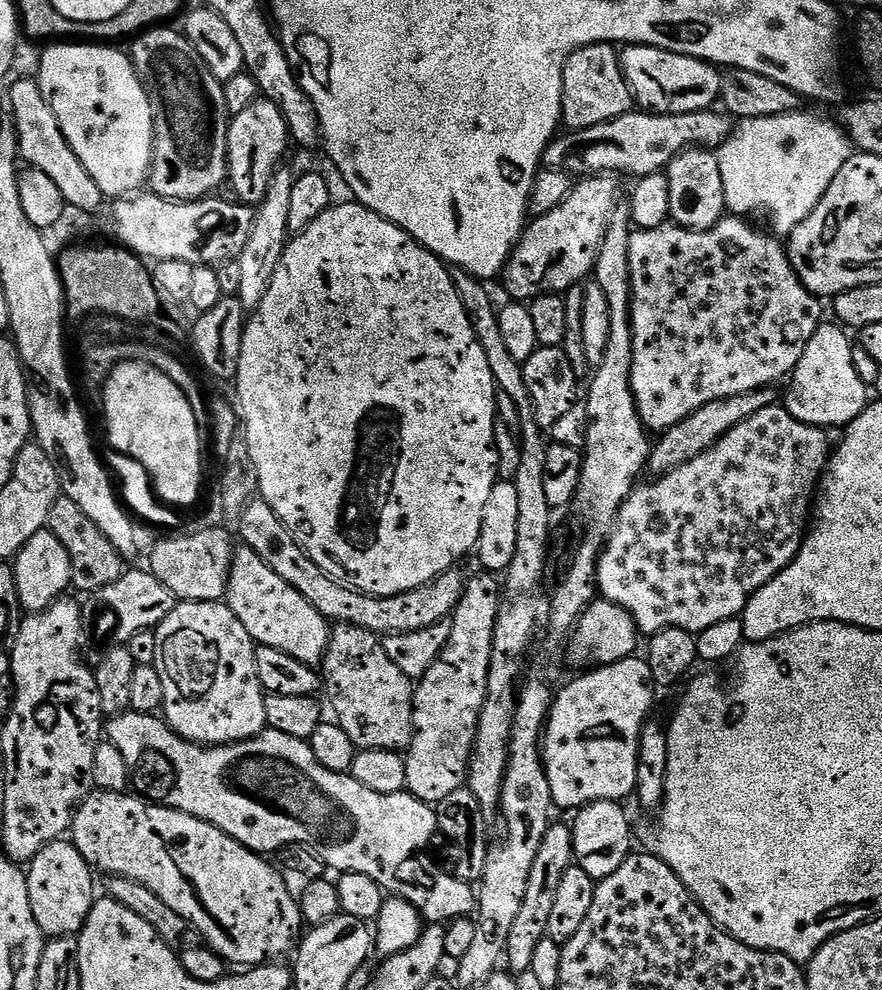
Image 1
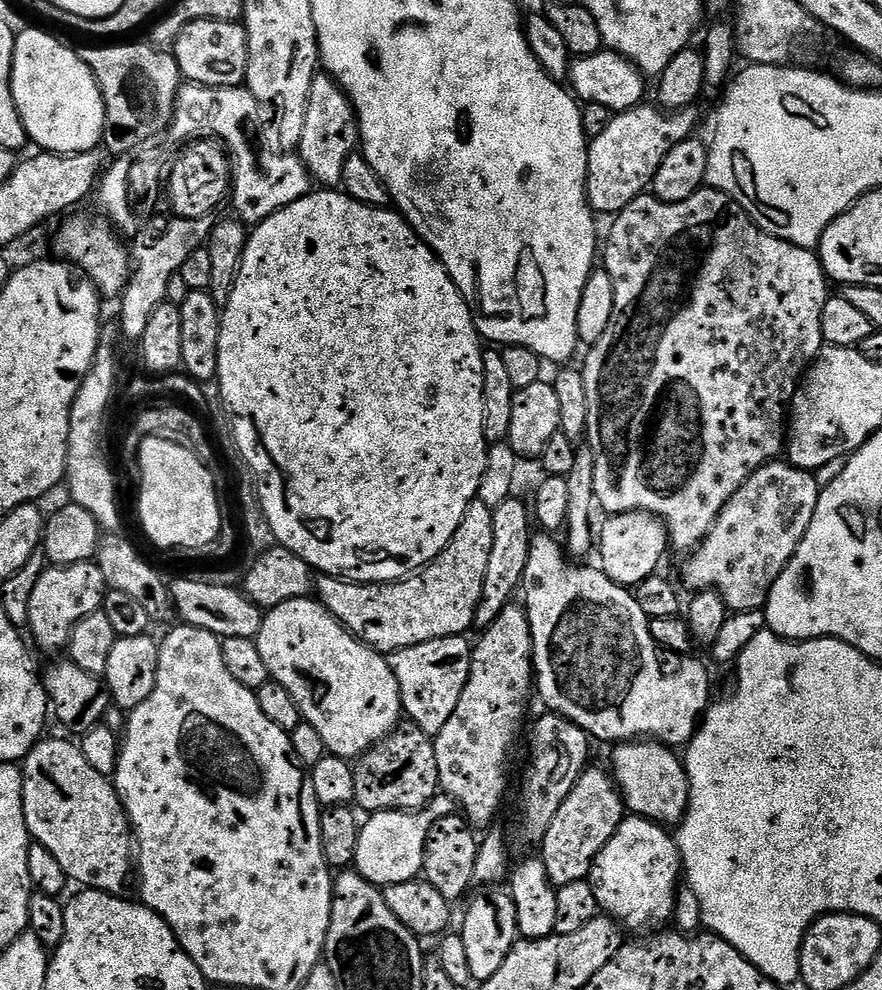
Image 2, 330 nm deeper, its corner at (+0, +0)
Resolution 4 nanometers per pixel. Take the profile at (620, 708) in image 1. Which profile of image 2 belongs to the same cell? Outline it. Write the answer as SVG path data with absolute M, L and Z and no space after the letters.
M640 738L635 742L620 742L612 752L610 771L616 787L624 798L627 811L634 816L645 816L665 826L679 825L688 812L690 786L688 772L683 759L675 756L669 745L659 743L651 738Z

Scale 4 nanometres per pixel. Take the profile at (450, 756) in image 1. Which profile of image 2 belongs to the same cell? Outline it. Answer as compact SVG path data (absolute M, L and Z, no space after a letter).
M519 498L502 502L492 509L494 518L494 546L490 546L490 563L486 565L486 578L482 582L482 598L478 602L476 611L477 629L488 628L506 610L506 606L513 603L512 596L521 591L526 574L526 558L530 558L530 542L534 535L534 520L530 515L530 508Z

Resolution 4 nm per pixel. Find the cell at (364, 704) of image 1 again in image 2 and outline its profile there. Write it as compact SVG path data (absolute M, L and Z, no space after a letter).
M411 722L401 723L387 738L359 757L352 773L355 807L360 810L365 808L368 814L424 810L433 803L431 800L435 798L436 792L438 796L441 791L433 737Z

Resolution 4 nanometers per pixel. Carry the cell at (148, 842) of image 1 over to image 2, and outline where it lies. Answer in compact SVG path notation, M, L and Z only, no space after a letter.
M41 739L40 743L35 744L22 761L24 817L28 835L54 854L69 881L76 883L77 880L80 886L94 892L119 896L125 891L123 888L127 886L128 879L134 876L134 837L115 783L109 777L98 774L98 770L86 762L79 743L48 739Z

